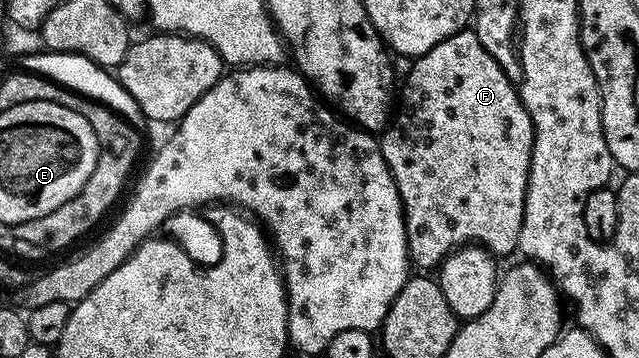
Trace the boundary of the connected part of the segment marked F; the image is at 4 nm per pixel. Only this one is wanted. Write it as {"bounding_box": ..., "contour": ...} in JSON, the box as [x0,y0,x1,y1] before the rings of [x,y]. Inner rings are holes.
{"bounding_box":[378,30,535,270],"contour":[[[473,30],[458,32],[437,42],[437,46],[433,46],[433,50],[429,50],[415,60],[413,70],[410,71],[398,93],[397,104],[397,111],[378,137],[378,142],[381,154],[393,174],[393,182],[397,182],[397,194],[403,203],[403,217],[407,227],[407,255],[411,257],[412,265],[419,270],[438,269],[449,253],[456,252],[464,245],[485,248],[499,258],[509,255],[511,251],[514,253],[519,246],[535,131],[533,122],[529,118],[517,90],[505,74],[503,64],[497,58],[493,58],[493,54],[489,54],[489,50],[485,50],[485,46],[481,46],[481,38],[477,38],[477,34]]]}

